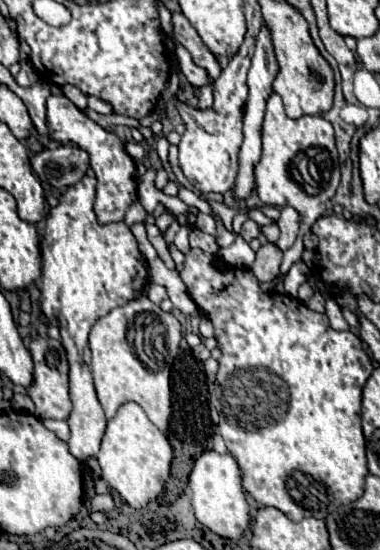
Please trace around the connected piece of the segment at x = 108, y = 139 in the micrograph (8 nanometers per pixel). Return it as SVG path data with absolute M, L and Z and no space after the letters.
M51 95L47 99L47 127L49 137L61 145L75 143L89 153L91 169L97 177L97 197L95 197L95 215L99 223L119 223L123 221L127 209L137 201L137 171L135 161L125 151L123 141L113 133L91 121L81 109L77 109L65 95Z

